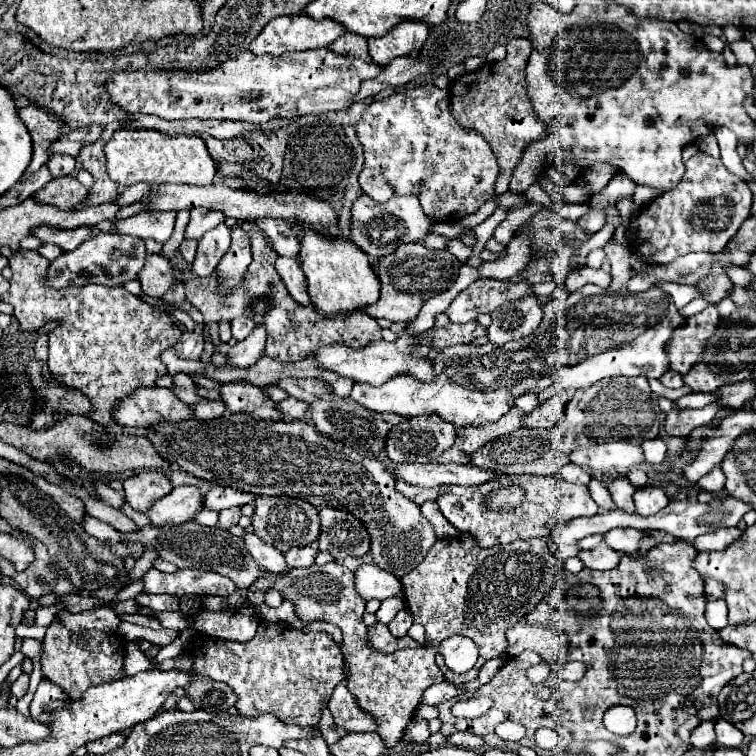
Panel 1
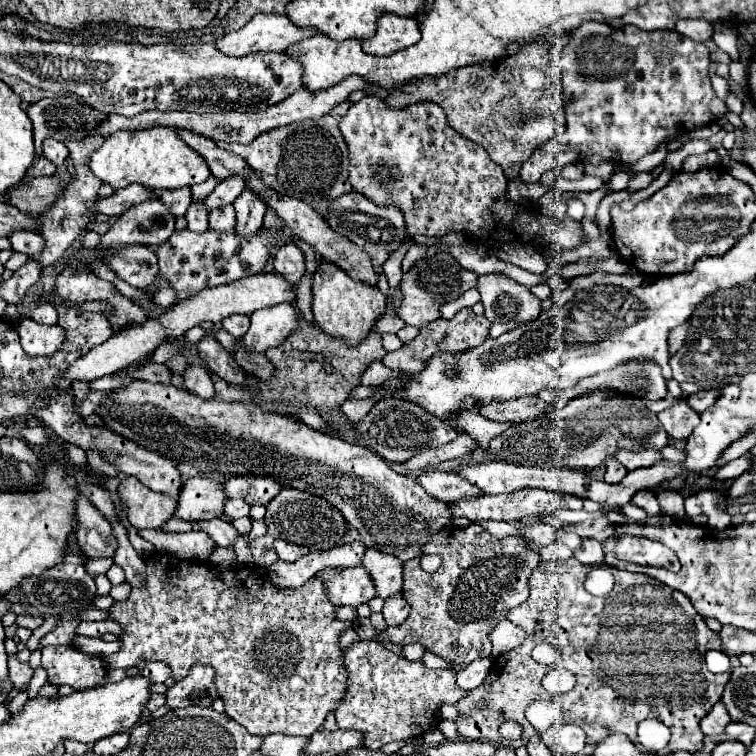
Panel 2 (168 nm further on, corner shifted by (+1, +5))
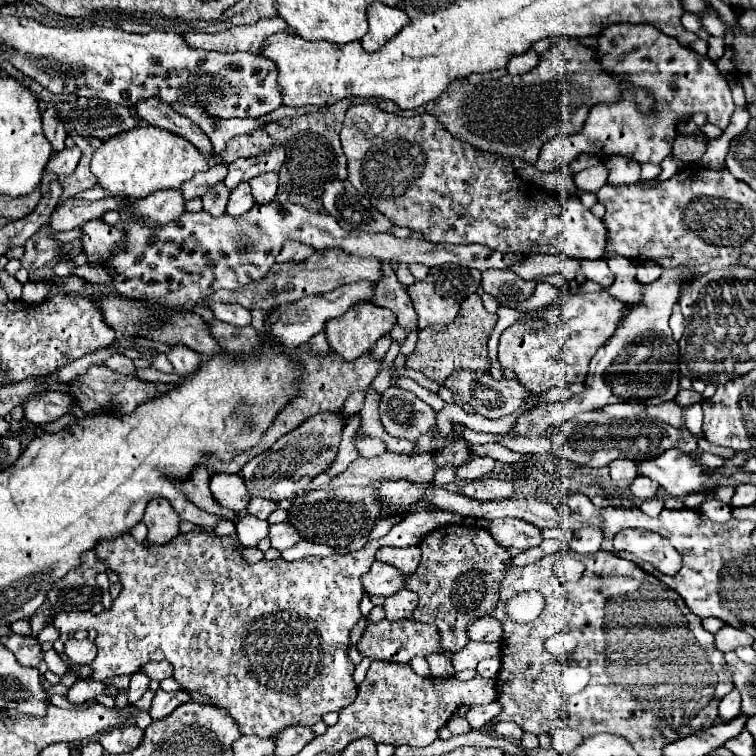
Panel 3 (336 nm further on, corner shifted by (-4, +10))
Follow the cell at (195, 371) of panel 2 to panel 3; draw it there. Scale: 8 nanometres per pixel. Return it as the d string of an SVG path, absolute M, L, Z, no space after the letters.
M182 344L180 346L174 346L166 356L172 362L176 374L180 374L182 378L194 374L200 368L200 362L202 362L200 354L192 352L188 346L182 346Z

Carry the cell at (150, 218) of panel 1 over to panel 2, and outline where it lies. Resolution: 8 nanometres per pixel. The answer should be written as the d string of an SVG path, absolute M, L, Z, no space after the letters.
M179 187L179 189L169 189L161 193L161 201L175 213L175 217L185 215L187 207L191 205L191 189L189 187Z

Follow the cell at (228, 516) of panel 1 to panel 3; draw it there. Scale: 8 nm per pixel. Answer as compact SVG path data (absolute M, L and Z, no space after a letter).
M250 498L250 502L248 502L248 512L250 514L254 514L254 516L258 516L258 518L266 518L270 512L274 512L276 510L276 502L272 502L272 500L264 500L264 498Z

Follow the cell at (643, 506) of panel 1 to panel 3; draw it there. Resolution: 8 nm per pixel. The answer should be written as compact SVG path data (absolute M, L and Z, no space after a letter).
M638 476L632 486L630 486L630 492L634 498L640 498L640 500L648 500L648 498L654 498L656 492L658 492L658 484L654 480L648 480L644 476Z

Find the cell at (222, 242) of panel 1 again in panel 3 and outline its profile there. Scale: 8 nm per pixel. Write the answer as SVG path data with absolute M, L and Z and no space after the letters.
M248 182L238 184L230 194L226 214L240 216L240 214L248 212L248 208L252 208L252 204L254 204L254 200L252 200L252 192L250 192L250 184Z

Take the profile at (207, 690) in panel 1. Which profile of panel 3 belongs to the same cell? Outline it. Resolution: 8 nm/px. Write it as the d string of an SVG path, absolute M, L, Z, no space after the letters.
M158 688L158 690L156 690L156 696L154 696L154 700L152 700L150 712L152 712L154 716L162 718L162 716L168 716L174 708L178 708L180 704L184 704L184 702L188 702L188 700L192 700L192 698L190 698L190 694L188 694L186 690L164 692L164 690Z

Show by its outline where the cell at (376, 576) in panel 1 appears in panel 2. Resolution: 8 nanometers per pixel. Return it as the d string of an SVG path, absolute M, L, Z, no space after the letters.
M365 549L363 555L363 567L371 573L377 595L381 599L391 597L395 593L401 593L401 581L403 581L403 563L387 553L381 553L377 549Z

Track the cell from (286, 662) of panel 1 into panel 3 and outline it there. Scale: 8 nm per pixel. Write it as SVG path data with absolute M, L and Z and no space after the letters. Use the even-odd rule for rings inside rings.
M418 508L416 512L412 512L410 516L406 516L402 522L394 524L392 530L380 540L370 540L364 548L356 550L356 552L348 552L348 554L334 554L334 556L328 556L328 558L318 558L318 556L308 556L308 558L302 558L302 560L296 560L296 562L286 562L282 558L278 560L260 560L256 564L248 564L234 548L240 546L240 542L236 540L236 536L216 536L212 530L206 530L206 528L194 528L192 532L188 534L178 534L176 540L172 540L172 544L154 544L154 546L144 546L144 544L138 544L132 534L124 534L116 540L100 540L100 544L96 544L96 556L100 562L108 564L108 568L112 572L118 574L120 578L120 584L122 584L122 592L120 596L112 602L112 608L110 610L102 610L100 614L92 614L90 610L88 612L80 612L80 614L66 614L66 612L60 612L54 616L54 626L58 628L58 632L62 634L70 634L70 632L76 632L76 630L96 630L98 636L96 636L96 646L98 646L98 656L96 656L96 664L92 664L92 678L94 680L108 680L112 676L122 676L122 674L134 674L136 670L140 670L146 662L152 662L152 660L168 660L172 666L174 666L174 680L188 692L200 692L200 694L206 694L214 704L214 706L220 706L220 708L226 708L230 712L230 716L238 722L240 726L240 732L242 734L258 734L258 736L278 736L284 728L288 726L314 726L316 722L322 720L322 716L326 712L332 712L332 710L340 710L348 704L352 704L352 700L356 700L356 684L354 684L354 664L348 656L348 644L350 644L350 632L352 628L358 624L358 620L362 618L360 614L360 600L364 596L364 588L360 584L360 576L372 566L374 562L374 554L380 546L418 546L422 536L432 532L434 528L442 526L442 524L452 524L452 522L460 522L462 516L458 514L452 514L452 512L430 512L430 510L424 510L424 508ZM124 562L138 562L134 564L126 574L124 574ZM180 562L190 562L190 568L182 566ZM124 622L130 626L130 628L124 628Z

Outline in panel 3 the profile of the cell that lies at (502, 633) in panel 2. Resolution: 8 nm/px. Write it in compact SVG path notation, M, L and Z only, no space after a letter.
M484 616L468 628L468 636L470 640L480 640L480 642L502 642L504 632L500 620L492 616Z

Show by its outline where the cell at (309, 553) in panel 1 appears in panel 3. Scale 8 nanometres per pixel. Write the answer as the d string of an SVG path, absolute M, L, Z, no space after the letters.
M286 522L270 526L270 534L268 536L270 536L272 548L276 548L278 552L282 552L286 548L292 548L296 542L300 542L298 532L290 524L286 524Z

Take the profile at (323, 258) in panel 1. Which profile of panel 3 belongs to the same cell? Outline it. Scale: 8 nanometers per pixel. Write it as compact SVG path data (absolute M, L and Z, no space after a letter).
M362 300L360 304L352 304L352 308L348 312L344 312L344 316L328 320L328 324L326 324L326 338L328 338L330 350L338 352L344 360L354 360L354 358L362 356L364 352L372 350L376 340L380 336L388 334L390 328L394 326L394 322L396 322L396 316L394 316L392 310L376 306L370 300Z

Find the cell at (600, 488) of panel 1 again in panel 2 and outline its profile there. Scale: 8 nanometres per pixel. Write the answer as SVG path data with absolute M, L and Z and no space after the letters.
M627 503L625 507L621 507L619 511L623 511L629 519L633 519L633 521L637 521L637 523L641 523L645 517L647 517L647 513L645 511L641 511L637 505L633 505L633 503Z

